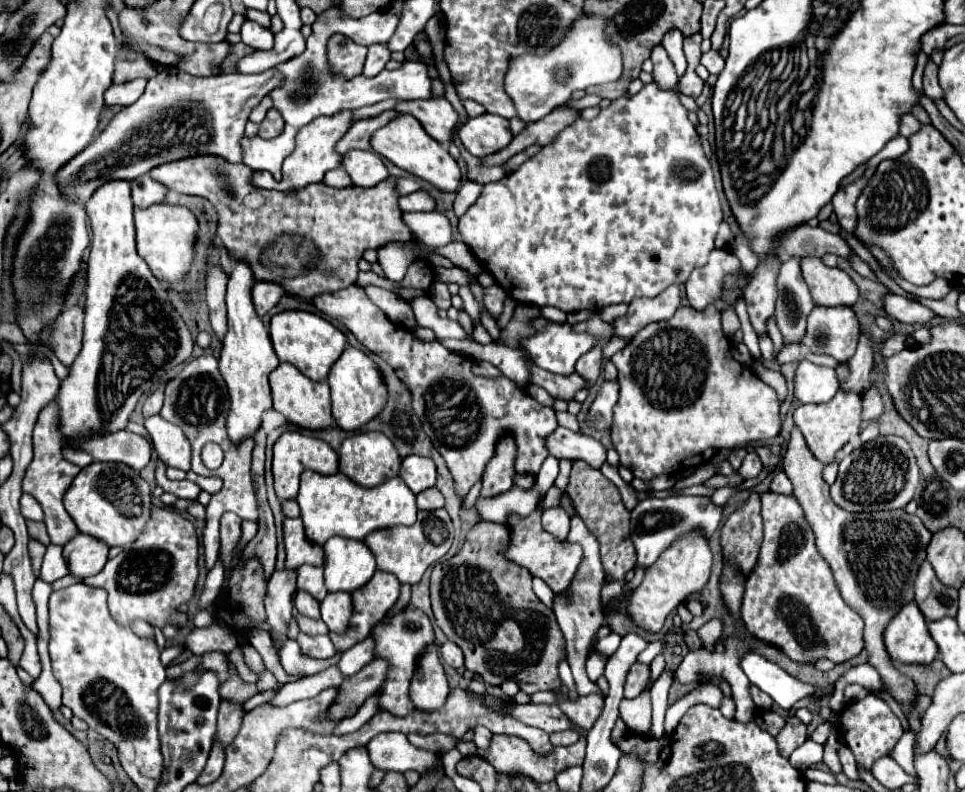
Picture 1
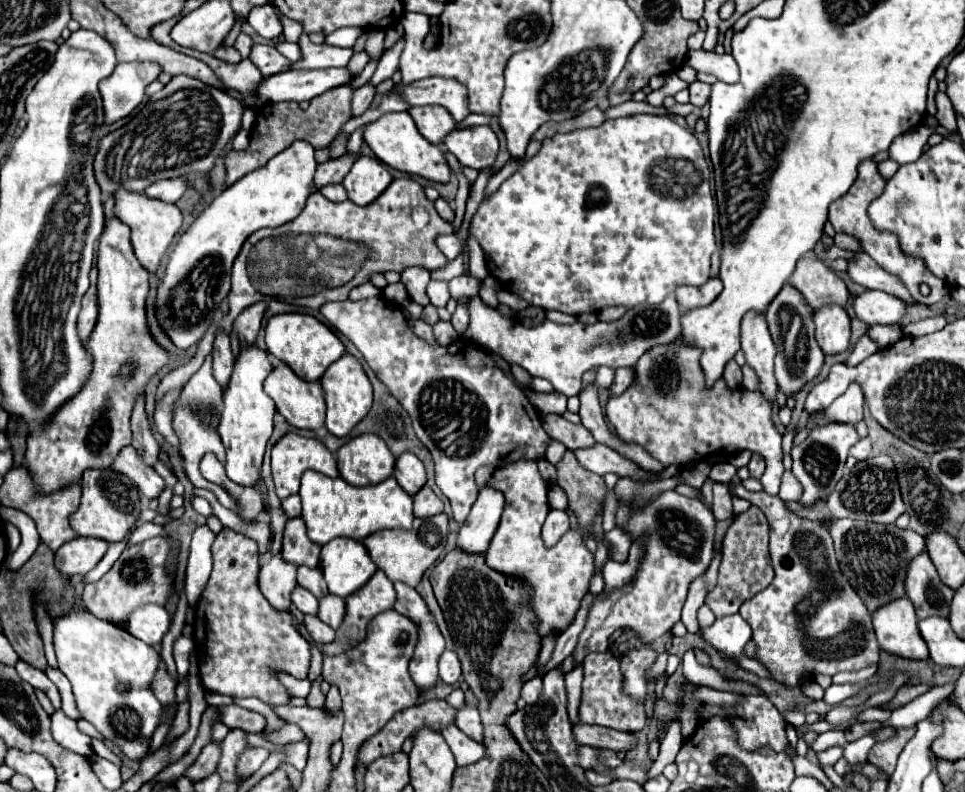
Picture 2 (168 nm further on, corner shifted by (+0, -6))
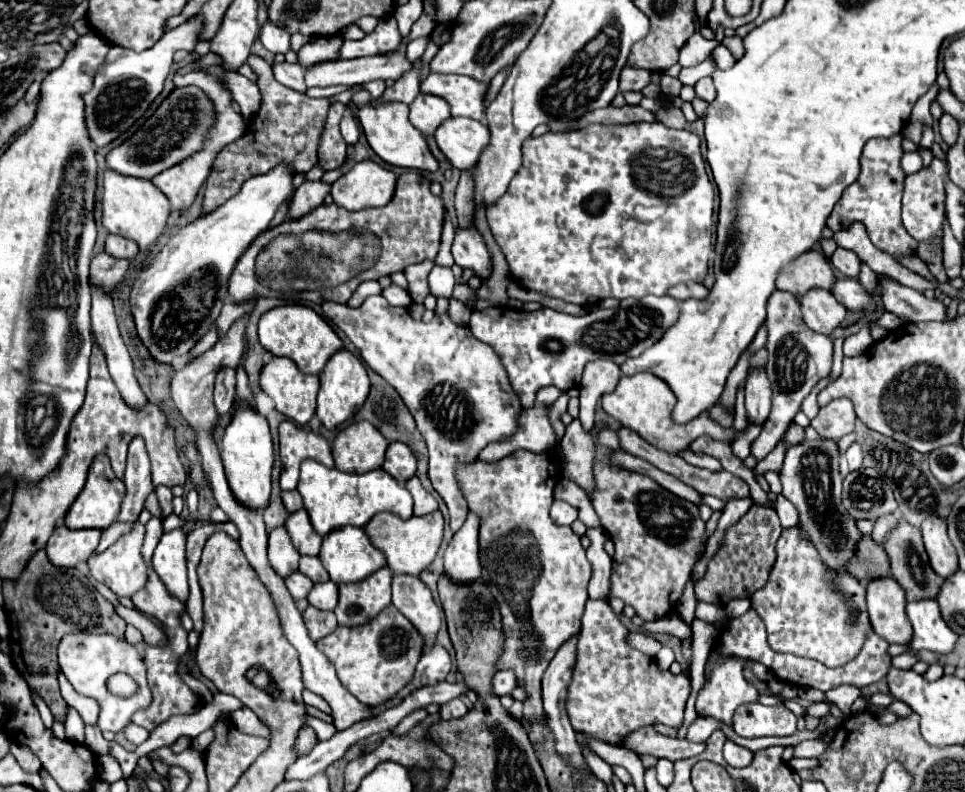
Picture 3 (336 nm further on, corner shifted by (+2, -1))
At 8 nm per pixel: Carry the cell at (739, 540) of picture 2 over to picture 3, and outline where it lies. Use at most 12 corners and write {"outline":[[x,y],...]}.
{"outline":[[752,506],[726,530],[698,600],[752,596],[774,566],[782,526]]}

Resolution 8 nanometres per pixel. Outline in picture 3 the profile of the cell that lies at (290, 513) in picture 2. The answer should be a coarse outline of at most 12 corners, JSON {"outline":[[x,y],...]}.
{"outline":[[298,490],[282,492],[282,502],[292,514],[302,508]]}

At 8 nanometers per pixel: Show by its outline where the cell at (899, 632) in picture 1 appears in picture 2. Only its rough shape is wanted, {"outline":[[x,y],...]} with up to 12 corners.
{"outline":[[906,597],[872,615],[882,651],[930,657]]}

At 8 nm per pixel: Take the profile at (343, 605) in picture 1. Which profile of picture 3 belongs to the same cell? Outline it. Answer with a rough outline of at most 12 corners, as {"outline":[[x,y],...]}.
{"outline":[[332,580],[314,584],[308,602],[320,610],[334,610],[338,586]]}

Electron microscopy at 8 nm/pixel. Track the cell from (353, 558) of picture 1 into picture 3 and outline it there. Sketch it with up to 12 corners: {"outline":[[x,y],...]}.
{"outline":[[364,528],[324,536],[320,560],[336,584],[386,566]]}

